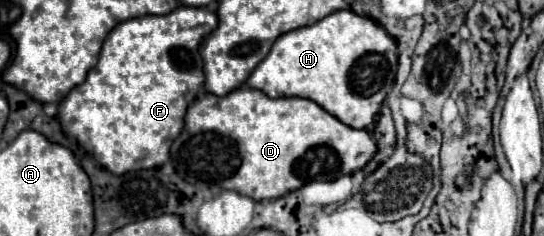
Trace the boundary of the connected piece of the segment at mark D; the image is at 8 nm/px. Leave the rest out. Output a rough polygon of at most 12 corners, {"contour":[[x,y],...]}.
{"contour":[[252,87],[190,103],[176,171],[254,201],[352,175],[370,131]]}

